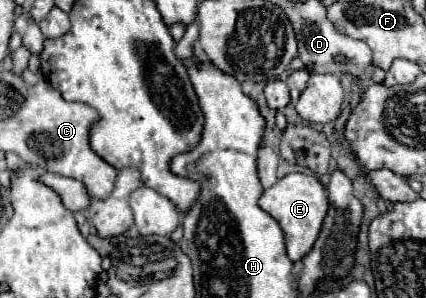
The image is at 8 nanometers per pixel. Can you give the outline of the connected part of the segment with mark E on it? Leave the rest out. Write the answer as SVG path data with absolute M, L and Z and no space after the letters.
M304 172L286 174L274 186L264 190L258 204L262 210L266 210L270 216L274 216L278 220L278 224L282 226L284 236L286 236L288 258L292 262L296 262L302 256L306 256L310 252L310 248L314 246L314 242L320 234L320 228L322 228L324 216L328 212L328 196L326 196L326 190L320 184L320 180L316 176L310 176Z

